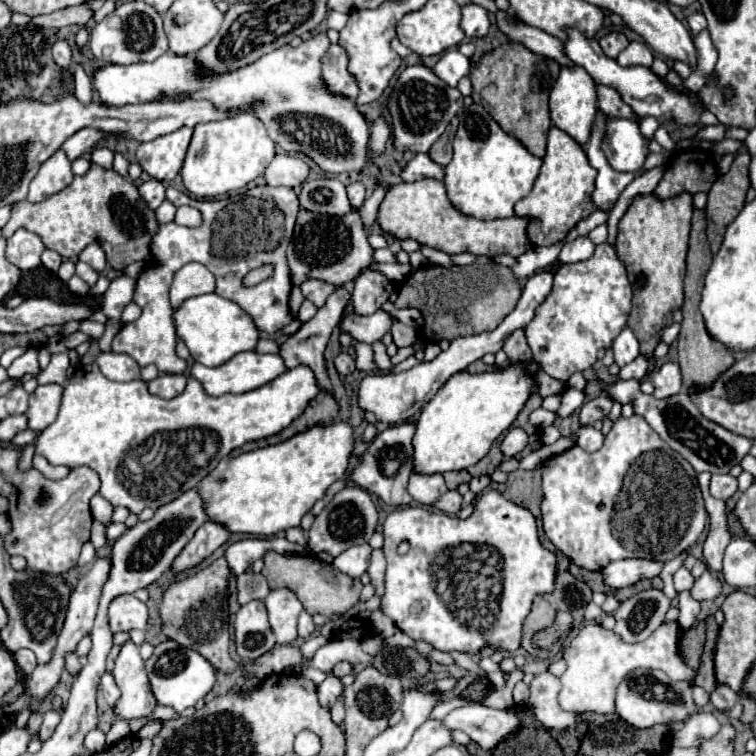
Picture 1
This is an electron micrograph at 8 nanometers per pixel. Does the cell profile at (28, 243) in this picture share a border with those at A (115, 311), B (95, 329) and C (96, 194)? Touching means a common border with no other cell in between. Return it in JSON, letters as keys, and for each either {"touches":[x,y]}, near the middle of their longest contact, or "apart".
{"A":"apart","B":"apart","C":{"touches":[30,231]}}

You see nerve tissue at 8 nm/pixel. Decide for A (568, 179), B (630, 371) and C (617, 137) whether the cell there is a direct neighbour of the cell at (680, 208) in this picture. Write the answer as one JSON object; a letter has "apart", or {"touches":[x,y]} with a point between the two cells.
{"A":"apart","B":{"touches":[647,363]},"C":"apart"}

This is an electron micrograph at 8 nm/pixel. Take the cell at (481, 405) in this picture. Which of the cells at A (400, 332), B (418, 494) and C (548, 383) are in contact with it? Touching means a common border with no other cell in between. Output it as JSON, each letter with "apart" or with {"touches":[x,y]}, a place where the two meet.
{"A":"apart","B":{"touches":[427,474]},"C":{"touches":[533,378]}}

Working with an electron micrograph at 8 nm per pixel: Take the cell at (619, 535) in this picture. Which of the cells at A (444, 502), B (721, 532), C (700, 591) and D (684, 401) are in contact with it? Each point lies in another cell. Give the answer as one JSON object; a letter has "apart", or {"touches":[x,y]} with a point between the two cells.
{"A":"apart","B":{"touches":[701,495]},"C":"apart","D":{"touches":[666,442]}}

